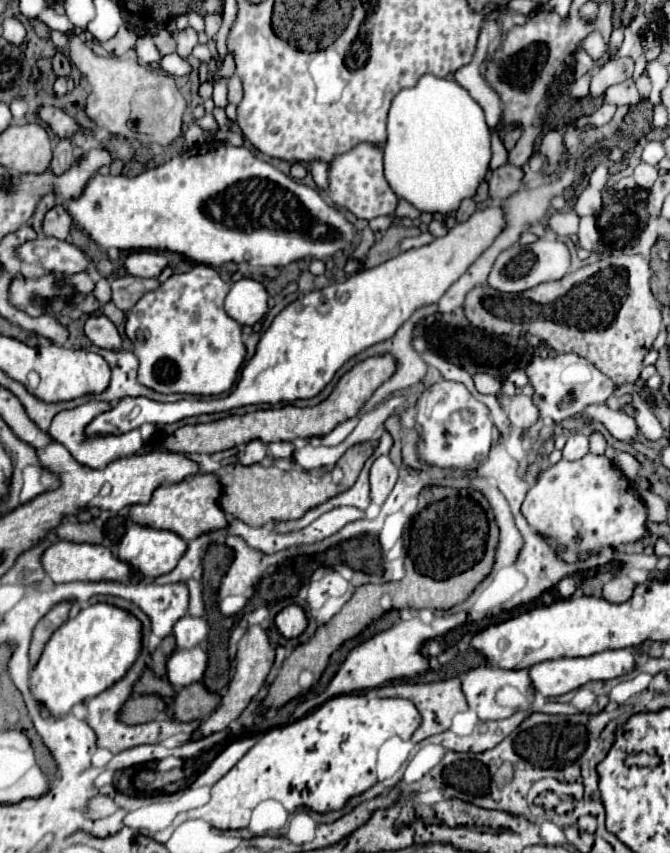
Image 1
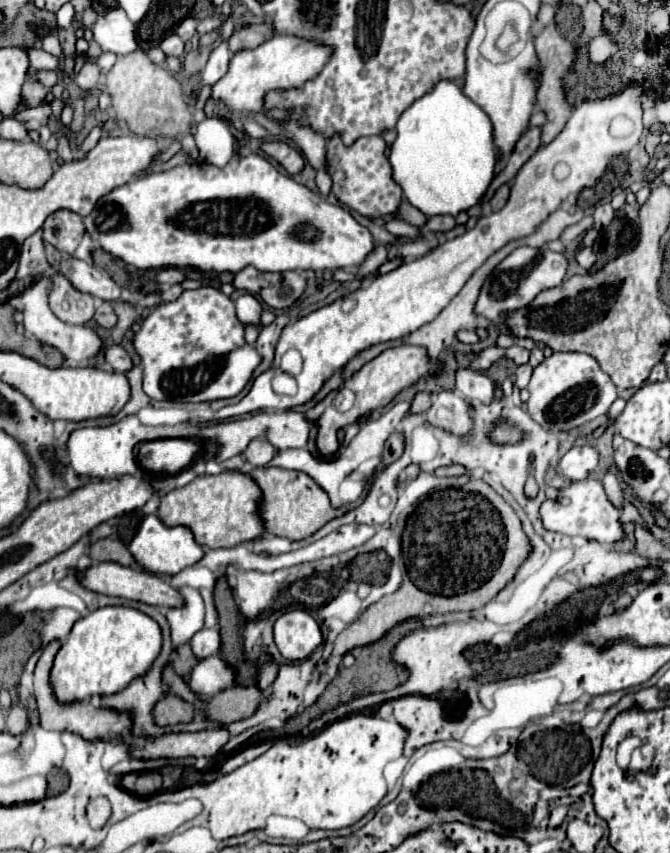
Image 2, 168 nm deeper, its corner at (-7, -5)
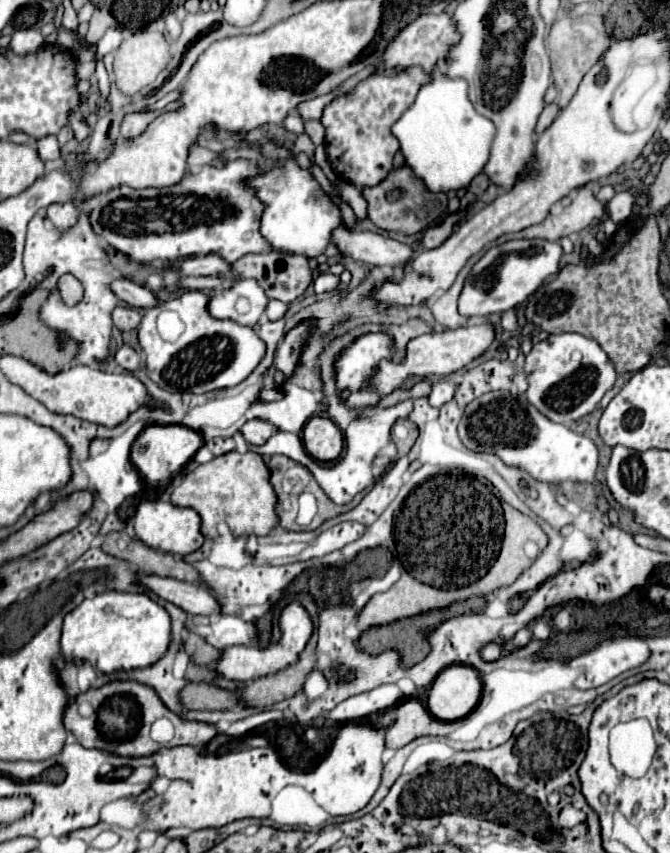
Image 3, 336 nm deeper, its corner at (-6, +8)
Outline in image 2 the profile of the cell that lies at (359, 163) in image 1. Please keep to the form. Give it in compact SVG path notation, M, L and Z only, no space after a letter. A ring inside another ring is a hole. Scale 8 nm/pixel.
M334 134L326 142L326 170L332 176L332 194L348 208L360 212L366 218L380 218L382 214L394 214L402 190L392 178L392 168L386 156L386 142L380 134L358 138L352 146L344 146L342 138Z

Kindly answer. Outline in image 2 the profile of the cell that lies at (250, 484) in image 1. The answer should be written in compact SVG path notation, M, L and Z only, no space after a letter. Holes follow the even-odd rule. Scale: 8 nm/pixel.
M254 468L250 476L262 490L262 520L264 520L266 532L274 536L302 540L312 536L330 518L340 516L340 514L334 514L328 494L304 472L294 472L284 468Z

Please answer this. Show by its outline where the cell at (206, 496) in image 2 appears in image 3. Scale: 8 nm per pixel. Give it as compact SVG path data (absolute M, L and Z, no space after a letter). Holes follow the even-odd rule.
M231 451L199 465L173 489L171 503L195 509L201 517L201 533L205 537L217 537L219 521L225 521L235 535L267 535L277 525L277 497L269 483L269 471L263 457L253 451Z

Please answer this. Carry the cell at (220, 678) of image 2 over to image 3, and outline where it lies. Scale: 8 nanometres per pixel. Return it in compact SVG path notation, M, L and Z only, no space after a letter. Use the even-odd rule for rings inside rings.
M233 645L233 647L225 647L219 655L219 659L215 661L213 669L215 673L223 675L225 679L233 679L233 681L251 681L255 677L261 675L269 675L269 673L277 673L289 665L293 665L297 661L297 653L277 645L271 647L247 647L247 645Z

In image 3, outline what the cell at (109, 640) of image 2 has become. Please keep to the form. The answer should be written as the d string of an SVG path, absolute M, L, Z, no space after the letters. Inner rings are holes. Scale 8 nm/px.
M103 591L65 615L61 653L65 663L73 663L75 659L97 661L101 673L131 671L153 665L167 651L169 631L169 613L145 593Z

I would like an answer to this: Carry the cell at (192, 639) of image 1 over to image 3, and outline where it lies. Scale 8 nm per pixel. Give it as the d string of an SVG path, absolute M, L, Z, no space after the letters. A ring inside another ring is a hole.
M221 615L211 623L211 635L205 637L215 649L225 649L229 645L251 645L255 643L255 625L243 621L237 615Z

